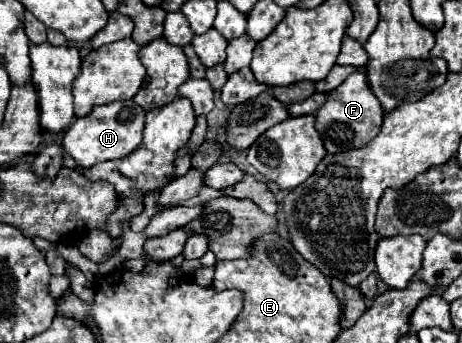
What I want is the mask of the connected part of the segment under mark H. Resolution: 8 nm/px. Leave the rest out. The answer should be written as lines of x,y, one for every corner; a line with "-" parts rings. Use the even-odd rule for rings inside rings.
131,99
95,107
87,117
75,119
71,123
71,127
67,129
63,137
63,147
75,159
77,167
81,169
89,169
101,161
115,161
115,159
129,155
131,151
139,147
141,133
143,133
143,121
145,121
143,107
135,105

